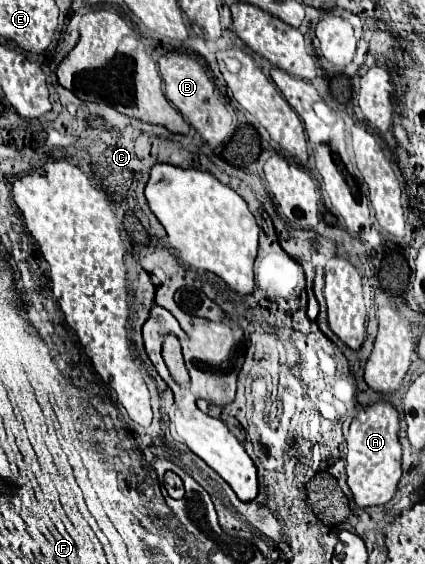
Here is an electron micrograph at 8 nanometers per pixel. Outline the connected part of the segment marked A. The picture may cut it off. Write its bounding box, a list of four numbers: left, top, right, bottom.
[346,402,402,508]

